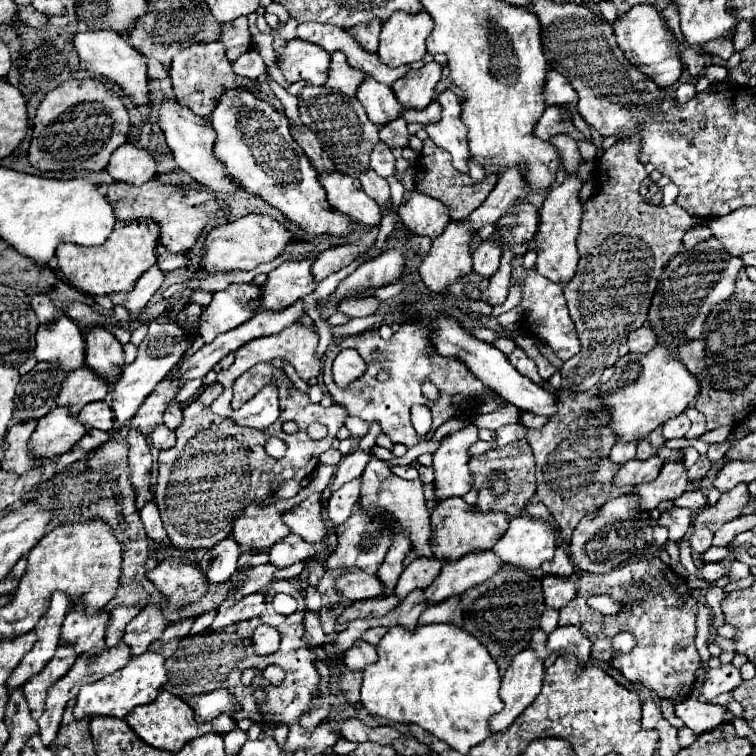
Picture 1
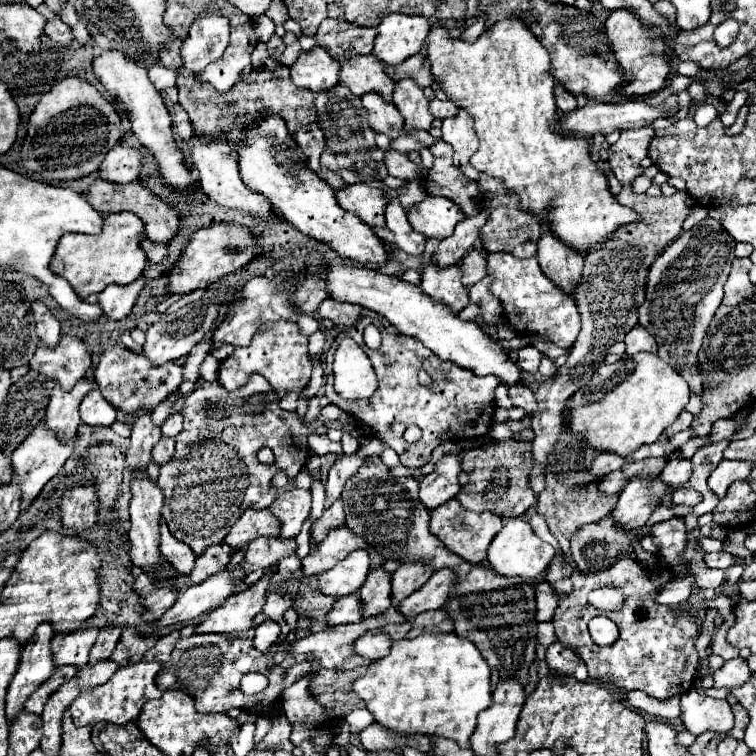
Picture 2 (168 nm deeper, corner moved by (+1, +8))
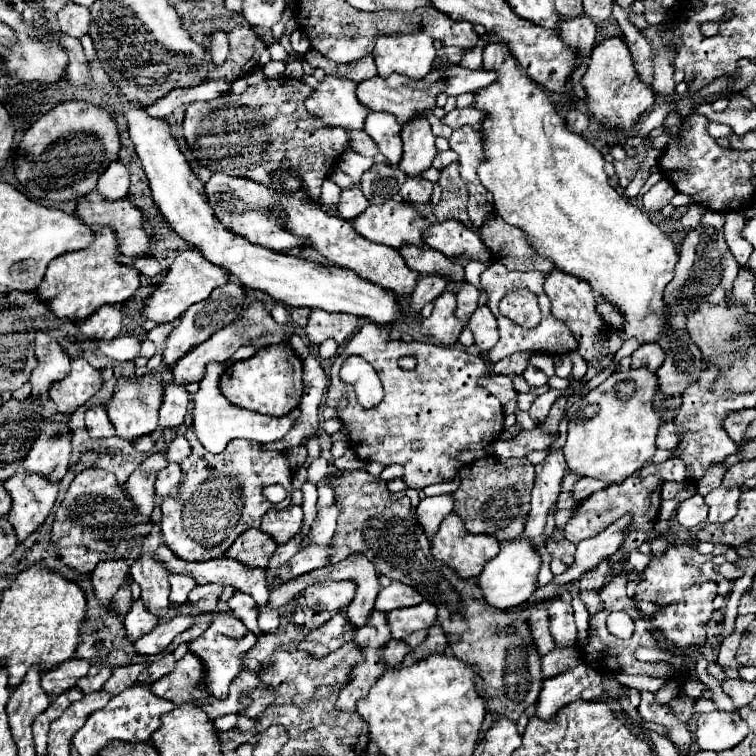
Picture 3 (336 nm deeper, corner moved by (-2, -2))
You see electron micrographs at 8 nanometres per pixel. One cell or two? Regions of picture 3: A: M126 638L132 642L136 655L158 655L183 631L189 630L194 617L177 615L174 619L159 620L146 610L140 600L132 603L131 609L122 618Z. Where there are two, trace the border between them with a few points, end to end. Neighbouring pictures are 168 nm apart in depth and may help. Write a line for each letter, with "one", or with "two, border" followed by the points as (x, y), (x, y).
A: two, border (159, 620), (150, 631), (142, 634), (132, 642)

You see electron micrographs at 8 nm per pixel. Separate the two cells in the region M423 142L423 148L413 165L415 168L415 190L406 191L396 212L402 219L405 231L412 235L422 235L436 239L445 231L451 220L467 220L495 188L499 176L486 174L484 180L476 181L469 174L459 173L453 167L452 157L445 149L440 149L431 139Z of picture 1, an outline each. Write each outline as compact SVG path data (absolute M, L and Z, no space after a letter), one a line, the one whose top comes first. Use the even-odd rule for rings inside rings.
M426 139L423 142L423 148L418 158L413 165L415 168L415 190L423 195L433 197L442 201L445 206L448 207L450 217L452 220L467 220L469 214L477 209L491 191L495 188L499 176L494 174L486 174L484 180L476 181L472 179L469 174L459 173L453 167L452 157L445 149L440 149L438 145L435 145L431 139Z
M417 190L405 192L396 212L407 233L429 237L431 240L439 237L452 220L448 207L442 201Z

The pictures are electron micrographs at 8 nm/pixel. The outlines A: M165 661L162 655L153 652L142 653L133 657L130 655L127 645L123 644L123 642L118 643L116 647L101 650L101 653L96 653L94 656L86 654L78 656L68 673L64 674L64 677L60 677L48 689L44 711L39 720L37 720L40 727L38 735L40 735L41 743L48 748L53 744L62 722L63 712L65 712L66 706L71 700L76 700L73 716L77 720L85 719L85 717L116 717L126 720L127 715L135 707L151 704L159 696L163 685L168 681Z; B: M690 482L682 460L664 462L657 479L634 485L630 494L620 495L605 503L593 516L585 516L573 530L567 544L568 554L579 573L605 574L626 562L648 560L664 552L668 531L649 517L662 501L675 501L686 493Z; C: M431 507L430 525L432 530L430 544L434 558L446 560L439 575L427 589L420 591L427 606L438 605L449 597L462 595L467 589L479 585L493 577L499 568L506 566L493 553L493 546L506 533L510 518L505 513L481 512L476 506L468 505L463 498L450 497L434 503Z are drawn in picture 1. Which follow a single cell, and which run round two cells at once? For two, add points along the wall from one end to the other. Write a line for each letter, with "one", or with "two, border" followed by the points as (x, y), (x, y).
A: two, border (131, 656), (121, 668), (94, 682), (85, 684), (78, 691), (75, 699)
B: two, border (631, 493), (635, 493), (638, 496), (638, 504), (648, 512)
C: two, border (492, 550), (467, 552), (456, 560), (446, 561)

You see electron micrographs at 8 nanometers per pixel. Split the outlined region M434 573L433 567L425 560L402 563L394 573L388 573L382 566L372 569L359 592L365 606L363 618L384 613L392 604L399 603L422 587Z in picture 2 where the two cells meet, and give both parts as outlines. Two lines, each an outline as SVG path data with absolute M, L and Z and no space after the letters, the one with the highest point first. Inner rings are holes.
M425 560L402 563L392 573L391 591L393 604L406 599L416 589L422 587L434 573L433 567L427 565Z
M384 567L374 568L360 588L359 597L365 606L363 618L384 613L393 604L392 601L392 573Z

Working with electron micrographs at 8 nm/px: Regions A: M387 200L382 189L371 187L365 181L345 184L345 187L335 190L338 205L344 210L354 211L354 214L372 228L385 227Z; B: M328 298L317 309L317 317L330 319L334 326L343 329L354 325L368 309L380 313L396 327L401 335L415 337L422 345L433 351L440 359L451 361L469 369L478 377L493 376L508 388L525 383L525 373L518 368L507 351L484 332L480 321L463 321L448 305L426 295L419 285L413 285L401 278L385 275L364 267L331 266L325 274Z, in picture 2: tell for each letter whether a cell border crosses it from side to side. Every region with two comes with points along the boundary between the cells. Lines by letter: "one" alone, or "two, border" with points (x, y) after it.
A: one
B: two, border (329, 296), (337, 300), (358, 304), (364, 311)

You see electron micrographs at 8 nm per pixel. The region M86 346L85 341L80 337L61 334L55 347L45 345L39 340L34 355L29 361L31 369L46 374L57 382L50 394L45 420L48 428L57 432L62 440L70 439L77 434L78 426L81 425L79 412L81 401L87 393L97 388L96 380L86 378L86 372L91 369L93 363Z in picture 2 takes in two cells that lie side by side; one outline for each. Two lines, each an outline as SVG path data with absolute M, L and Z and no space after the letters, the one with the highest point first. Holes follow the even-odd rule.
M61 334L55 347L45 345L39 340L29 367L48 375L62 389L70 391L91 369L93 361L86 346L80 337L65 334Z
M84 376L74 384L70 391L65 391L60 384L55 385L46 408L45 420L50 430L57 432L60 439L67 440L77 434L81 425L79 407L84 396L97 388L96 380Z

